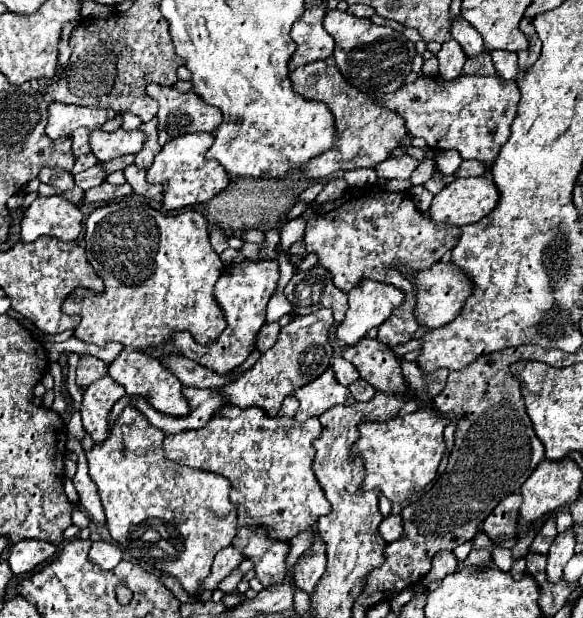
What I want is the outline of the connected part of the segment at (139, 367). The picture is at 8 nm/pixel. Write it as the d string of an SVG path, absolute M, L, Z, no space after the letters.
M125 347L125 349L119 353L119 357L109 365L109 375L111 375L119 385L125 387L127 395L143 395L143 397L147 397L149 403L151 403L157 411L161 411L161 413L165 413L165 415L183 417L183 415L187 413L187 409L189 409L189 405L187 405L187 401L185 401L185 397L183 397L183 393L181 393L181 383L179 383L179 379L177 379L175 375L167 373L167 369L163 369L163 365L161 365L155 357L151 357L151 355L143 353L143 351Z

